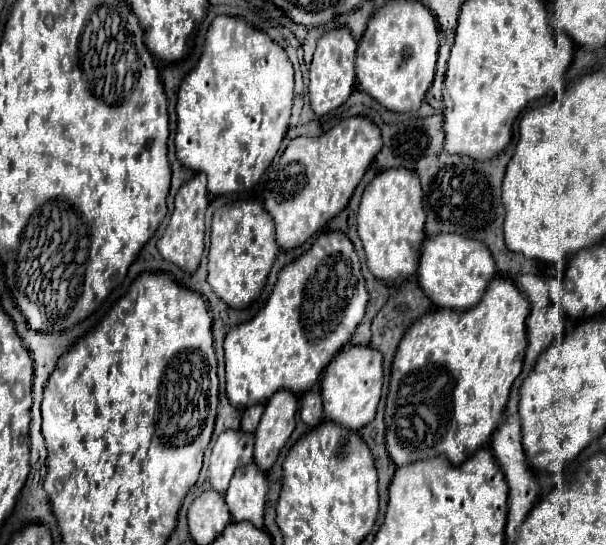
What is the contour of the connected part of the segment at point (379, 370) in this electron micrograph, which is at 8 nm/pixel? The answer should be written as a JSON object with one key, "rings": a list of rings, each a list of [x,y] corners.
{"rings":[[[345,346],[335,354],[321,378],[323,412],[327,420],[333,420],[351,430],[359,430],[375,418],[377,404],[383,386],[383,356],[371,346]]]}

